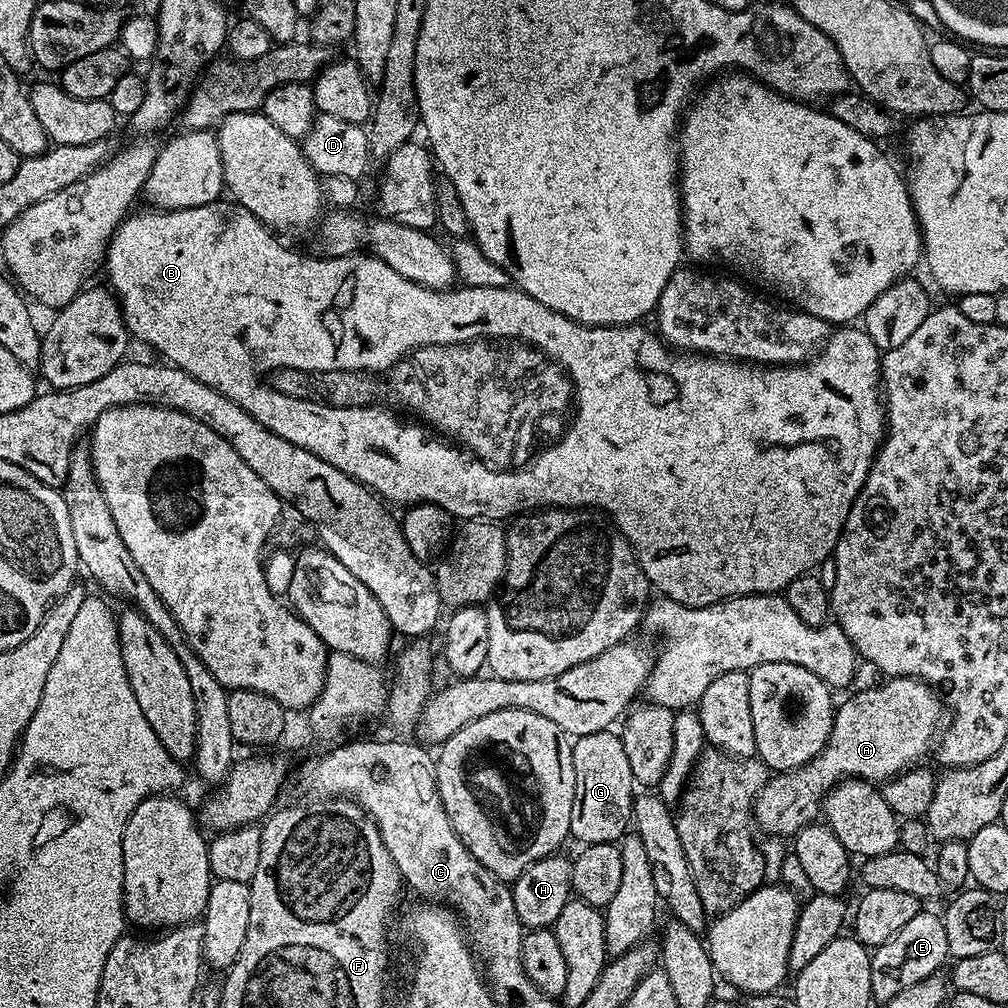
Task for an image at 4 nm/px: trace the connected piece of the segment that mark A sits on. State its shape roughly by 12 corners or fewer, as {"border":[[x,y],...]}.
{"border":[[932,685],[839,701],[817,759],[769,775],[756,822],[795,837],[845,778],[883,782],[937,739]]}

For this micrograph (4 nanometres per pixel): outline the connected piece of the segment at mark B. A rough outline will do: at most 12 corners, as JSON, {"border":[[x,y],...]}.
{"border":[[224,198],[129,333],[385,501],[599,510],[687,608],[835,553],[882,352],[685,354]]}

